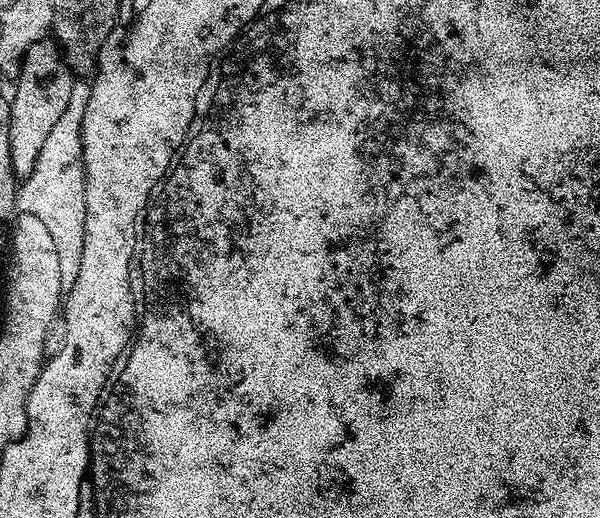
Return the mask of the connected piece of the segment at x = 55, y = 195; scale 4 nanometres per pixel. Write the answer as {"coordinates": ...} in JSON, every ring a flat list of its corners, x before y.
{"coordinates":[[84,79,72,82,70,107,66,107,62,119,42,146,34,171,19,182,16,190,16,209,20,213,34,215,50,230,54,247,58,251,58,272,62,275,62,287,67,291,78,279,78,267,82,263,82,243,86,227,86,178,84,175,84,152,82,151,82,115,90,99,91,84]]}

